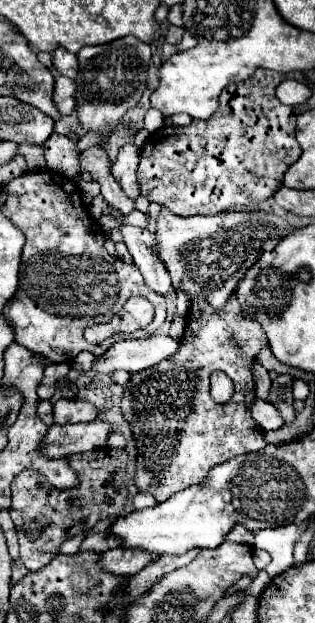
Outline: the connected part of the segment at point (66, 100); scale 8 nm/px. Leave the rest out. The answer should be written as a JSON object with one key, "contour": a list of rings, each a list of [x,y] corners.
{"contour":[[[57,76],[53,100],[61,114],[71,114],[75,110],[75,82],[67,76]]]}

